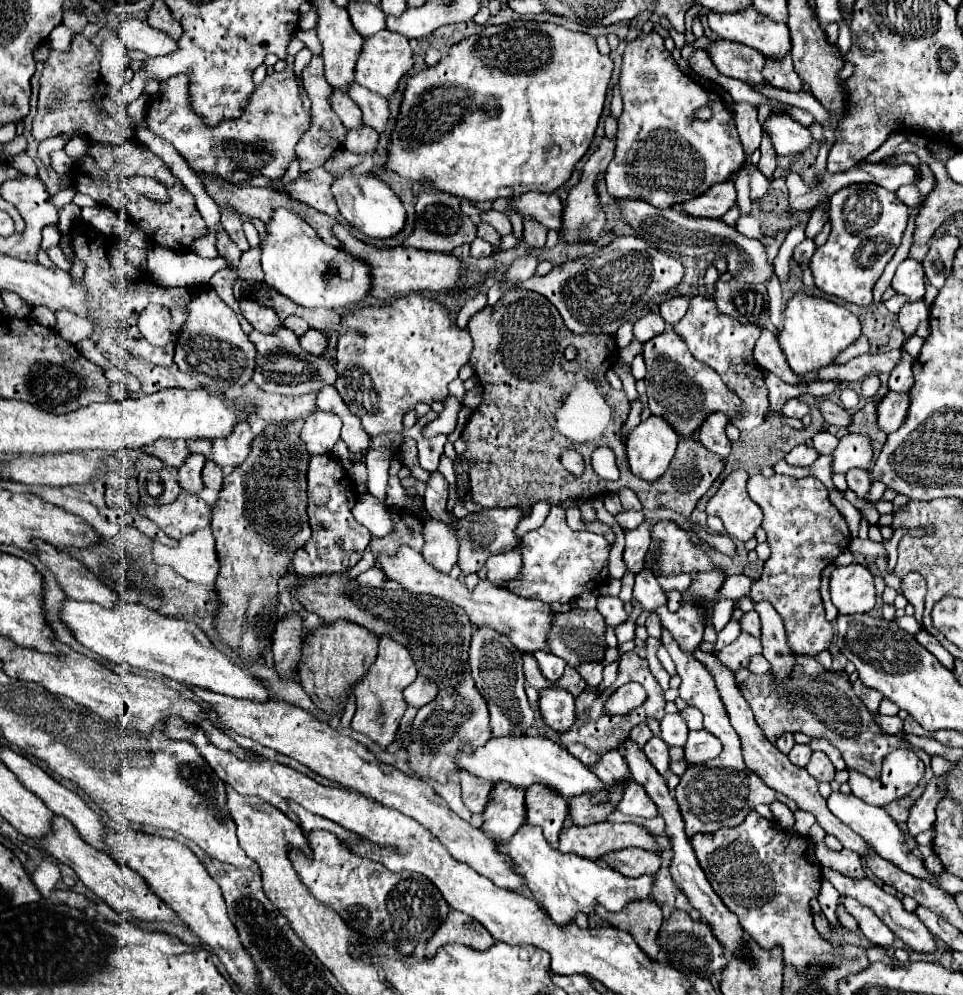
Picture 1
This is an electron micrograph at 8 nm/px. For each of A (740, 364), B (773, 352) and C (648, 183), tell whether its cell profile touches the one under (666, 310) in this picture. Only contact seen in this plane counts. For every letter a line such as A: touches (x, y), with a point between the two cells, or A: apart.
A: touches (683, 315)
B: apart
C: apart

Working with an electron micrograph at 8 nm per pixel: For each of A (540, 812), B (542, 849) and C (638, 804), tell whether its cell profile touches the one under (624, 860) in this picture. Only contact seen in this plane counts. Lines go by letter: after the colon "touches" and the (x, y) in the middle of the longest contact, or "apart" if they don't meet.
A: apart
B: touches (621, 873)
C: apart

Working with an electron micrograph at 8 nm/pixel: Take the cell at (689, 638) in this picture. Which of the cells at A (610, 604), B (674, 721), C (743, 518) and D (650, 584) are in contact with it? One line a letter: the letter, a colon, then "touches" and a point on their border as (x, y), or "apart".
A: apart
B: apart
C: apart
D: touches (657, 607)

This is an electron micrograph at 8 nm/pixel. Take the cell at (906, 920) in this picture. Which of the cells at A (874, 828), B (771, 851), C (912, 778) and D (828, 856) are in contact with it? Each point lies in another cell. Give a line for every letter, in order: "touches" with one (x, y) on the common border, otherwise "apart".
A: apart
B: touches (821, 872)
C: apart
D: touches (843, 873)

